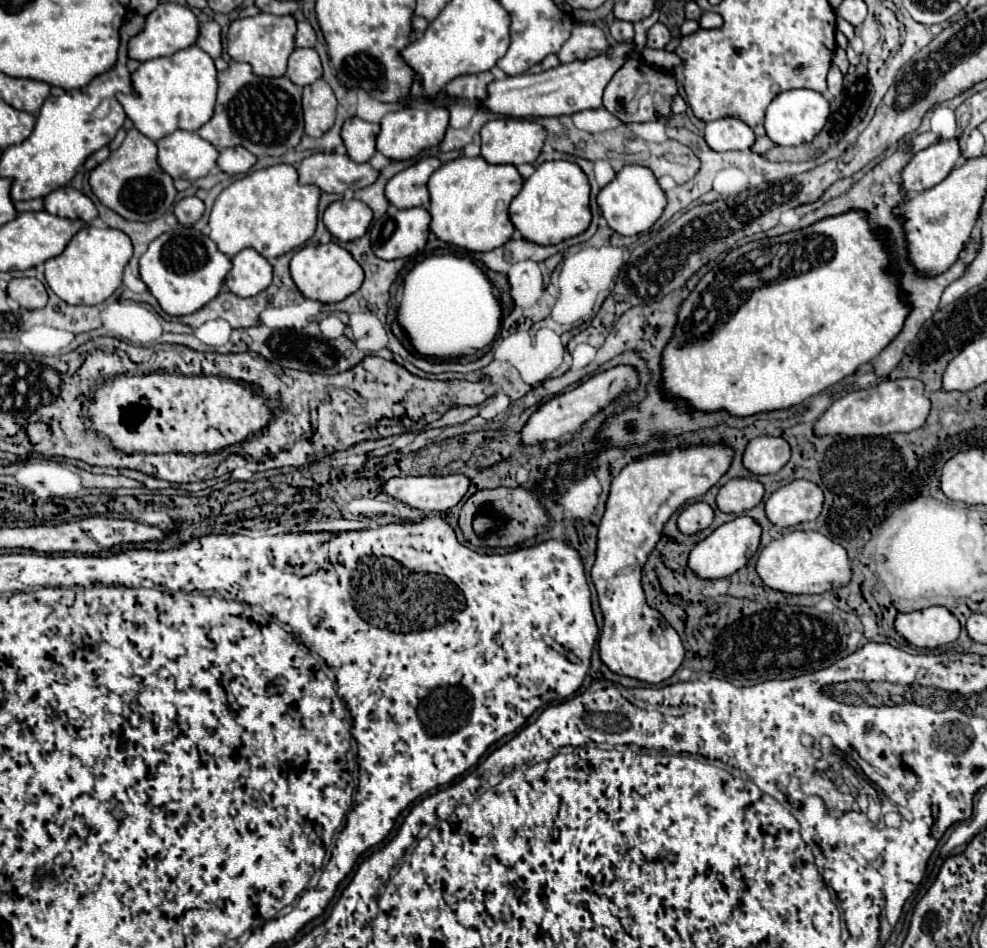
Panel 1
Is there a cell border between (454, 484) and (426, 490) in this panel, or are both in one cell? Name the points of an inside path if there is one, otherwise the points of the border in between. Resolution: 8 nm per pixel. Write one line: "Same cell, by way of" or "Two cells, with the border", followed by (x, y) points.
Same cell, by way of (441, 491)

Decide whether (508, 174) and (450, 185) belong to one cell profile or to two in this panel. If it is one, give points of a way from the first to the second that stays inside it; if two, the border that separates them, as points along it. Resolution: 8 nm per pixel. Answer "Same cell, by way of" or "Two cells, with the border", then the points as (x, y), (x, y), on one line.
Same cell, by way of (478, 188)

